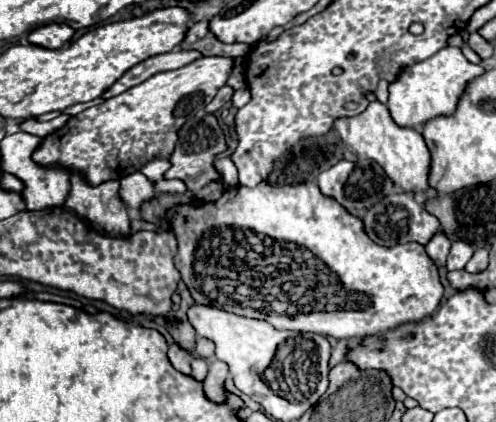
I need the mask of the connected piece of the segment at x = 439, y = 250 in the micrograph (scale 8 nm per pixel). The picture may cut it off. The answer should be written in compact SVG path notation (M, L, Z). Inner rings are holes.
M438 232L428 244L426 244L426 252L428 256L436 262L436 266L444 266L446 258L448 258L448 238Z

